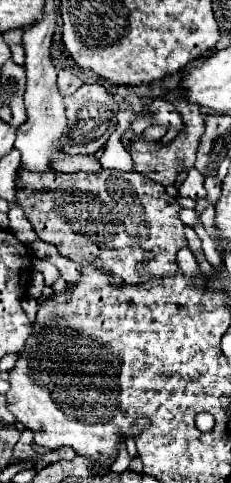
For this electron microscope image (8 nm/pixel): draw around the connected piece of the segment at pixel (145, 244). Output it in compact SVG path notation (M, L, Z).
M19 169L23 191L17 191L17 203L23 207L27 219L33 223L39 239L59 249L63 257L79 265L97 265L113 275L113 281L123 285L145 283L151 277L173 277L177 273L177 251L187 247L185 225L179 219L181 205L175 197L167 195L165 187L143 177L141 173L127 171L101 171L101 173L31 173Z

